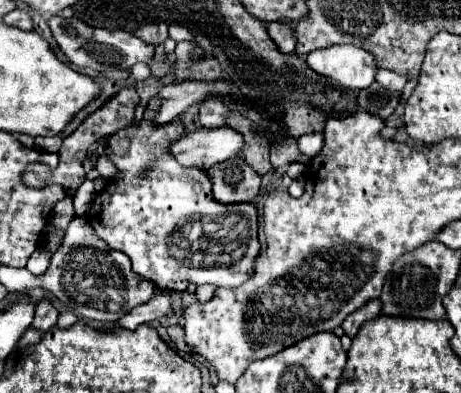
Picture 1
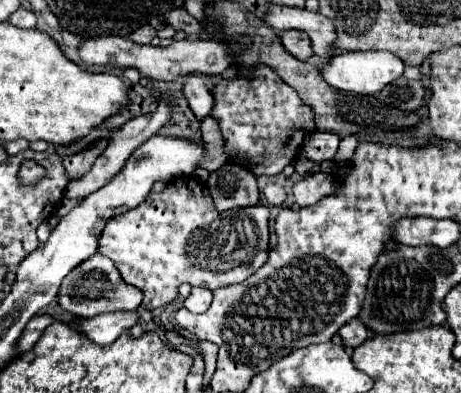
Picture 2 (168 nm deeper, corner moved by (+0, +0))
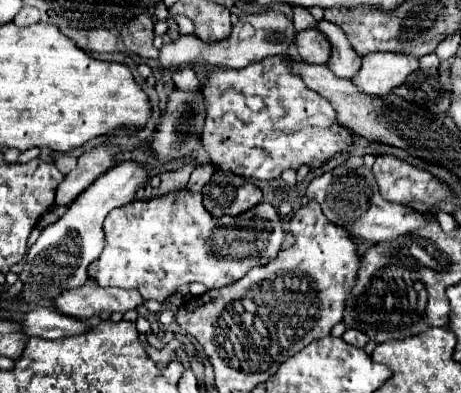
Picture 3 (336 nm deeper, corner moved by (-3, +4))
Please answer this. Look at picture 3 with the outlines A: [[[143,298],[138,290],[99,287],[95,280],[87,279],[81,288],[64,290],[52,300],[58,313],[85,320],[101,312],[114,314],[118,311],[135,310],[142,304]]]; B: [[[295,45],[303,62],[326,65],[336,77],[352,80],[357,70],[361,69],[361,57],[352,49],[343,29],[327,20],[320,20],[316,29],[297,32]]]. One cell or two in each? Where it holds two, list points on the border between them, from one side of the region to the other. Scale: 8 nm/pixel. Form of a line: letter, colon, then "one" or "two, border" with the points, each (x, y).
A: one
B: two, border (317, 27), (330, 43), (330, 53), (325, 64)

